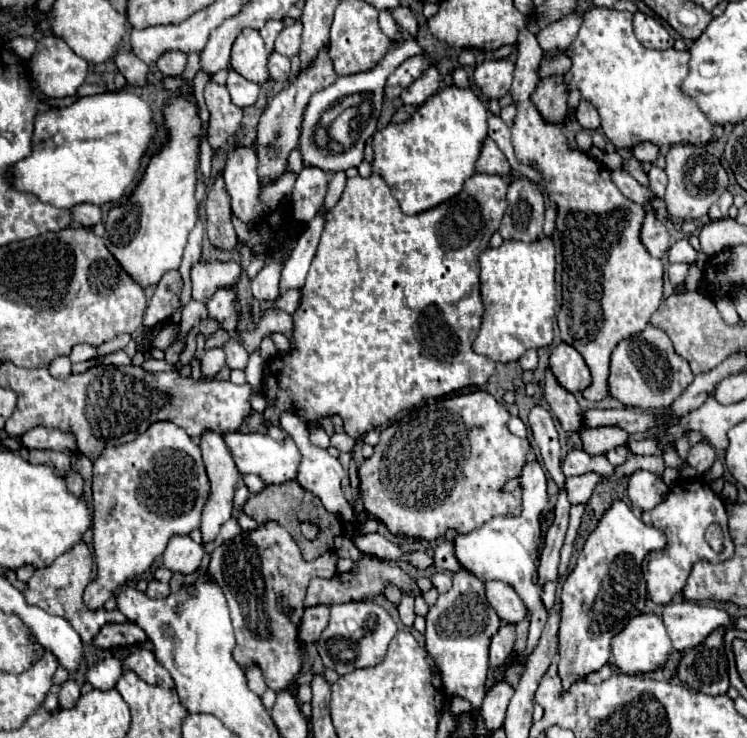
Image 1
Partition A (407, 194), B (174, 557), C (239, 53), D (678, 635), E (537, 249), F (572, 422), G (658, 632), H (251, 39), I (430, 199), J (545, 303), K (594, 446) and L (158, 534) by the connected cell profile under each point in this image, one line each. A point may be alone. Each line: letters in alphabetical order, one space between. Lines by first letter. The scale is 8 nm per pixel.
A I
B
C H
D
E J
F
G
K
L

